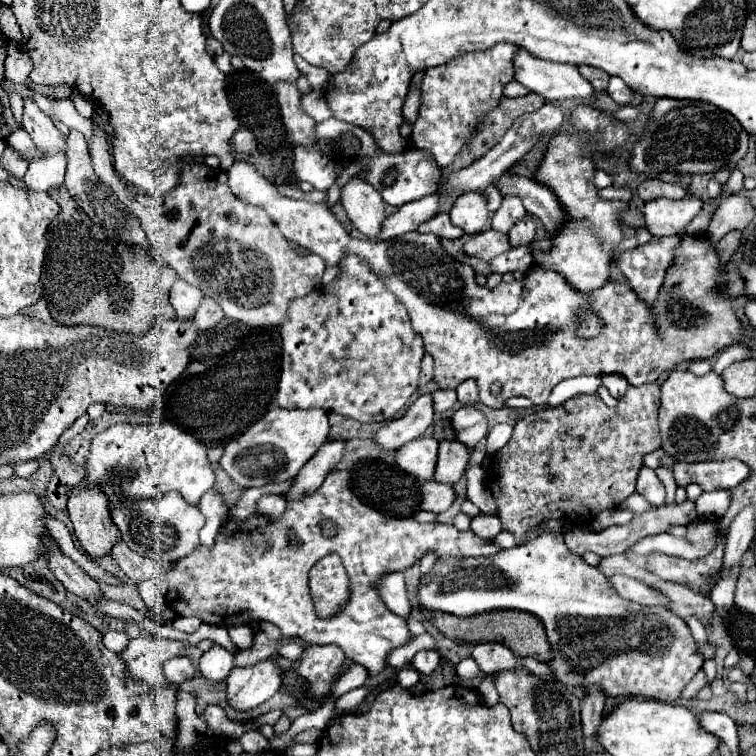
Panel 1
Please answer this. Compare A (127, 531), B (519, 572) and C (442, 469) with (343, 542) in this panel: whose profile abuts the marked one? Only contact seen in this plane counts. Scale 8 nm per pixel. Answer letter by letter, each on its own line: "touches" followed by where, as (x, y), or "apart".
A: touches (187, 554)
B: touches (470, 557)
C: apart

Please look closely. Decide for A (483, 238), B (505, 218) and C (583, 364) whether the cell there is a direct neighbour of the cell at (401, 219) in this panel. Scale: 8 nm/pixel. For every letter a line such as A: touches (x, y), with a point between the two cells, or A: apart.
A: apart
B: apart
C: touches (397, 236)

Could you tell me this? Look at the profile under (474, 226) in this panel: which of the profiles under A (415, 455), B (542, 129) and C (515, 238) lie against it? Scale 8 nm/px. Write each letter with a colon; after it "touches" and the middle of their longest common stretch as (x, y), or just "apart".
A: apart
B: touches (482, 196)
C: apart

